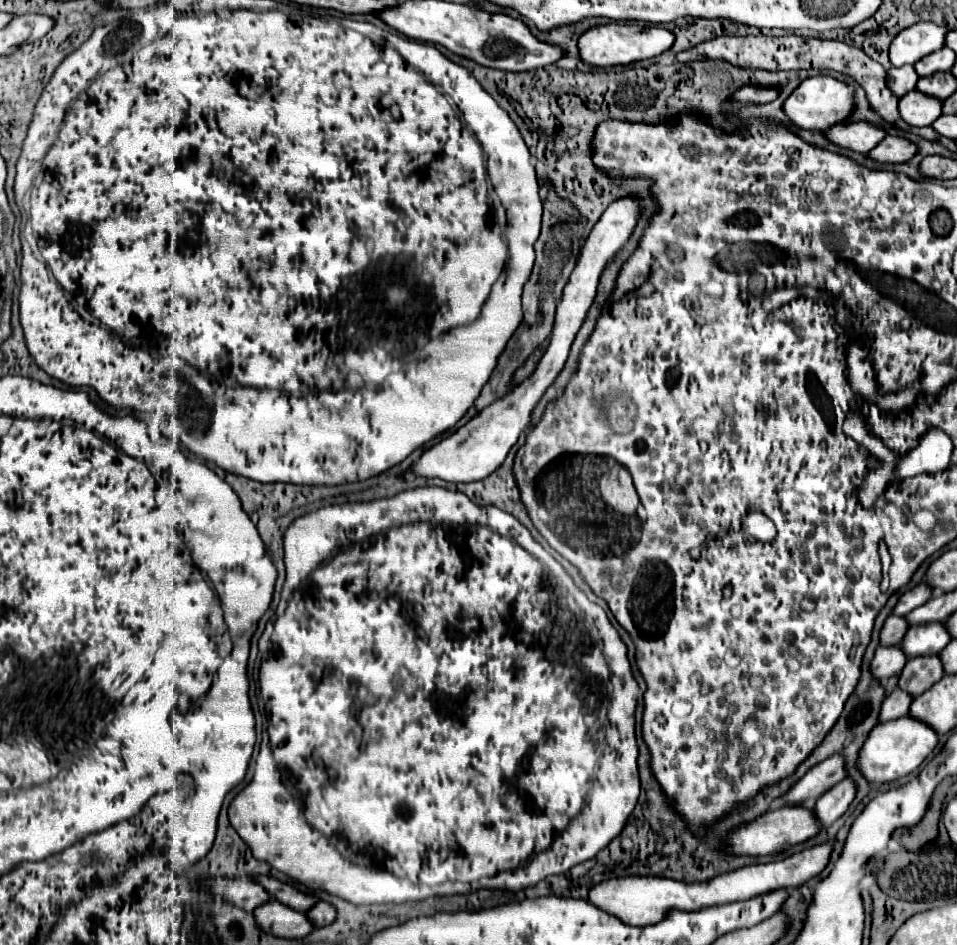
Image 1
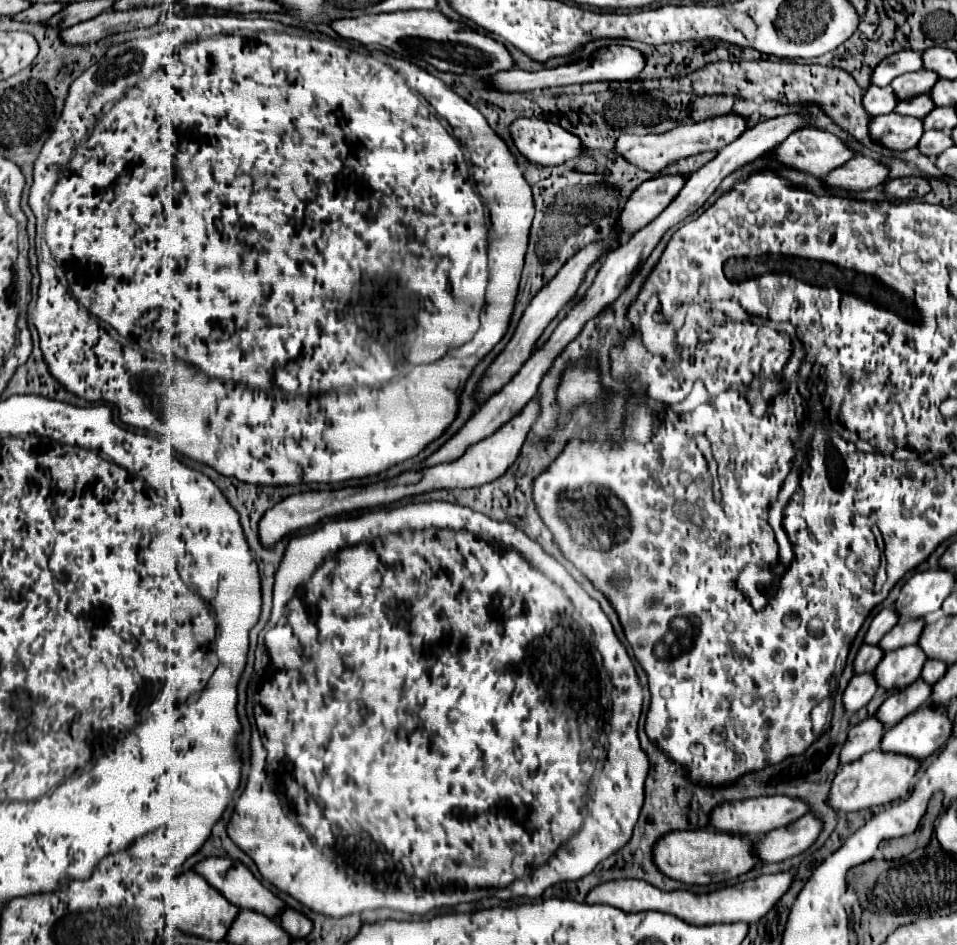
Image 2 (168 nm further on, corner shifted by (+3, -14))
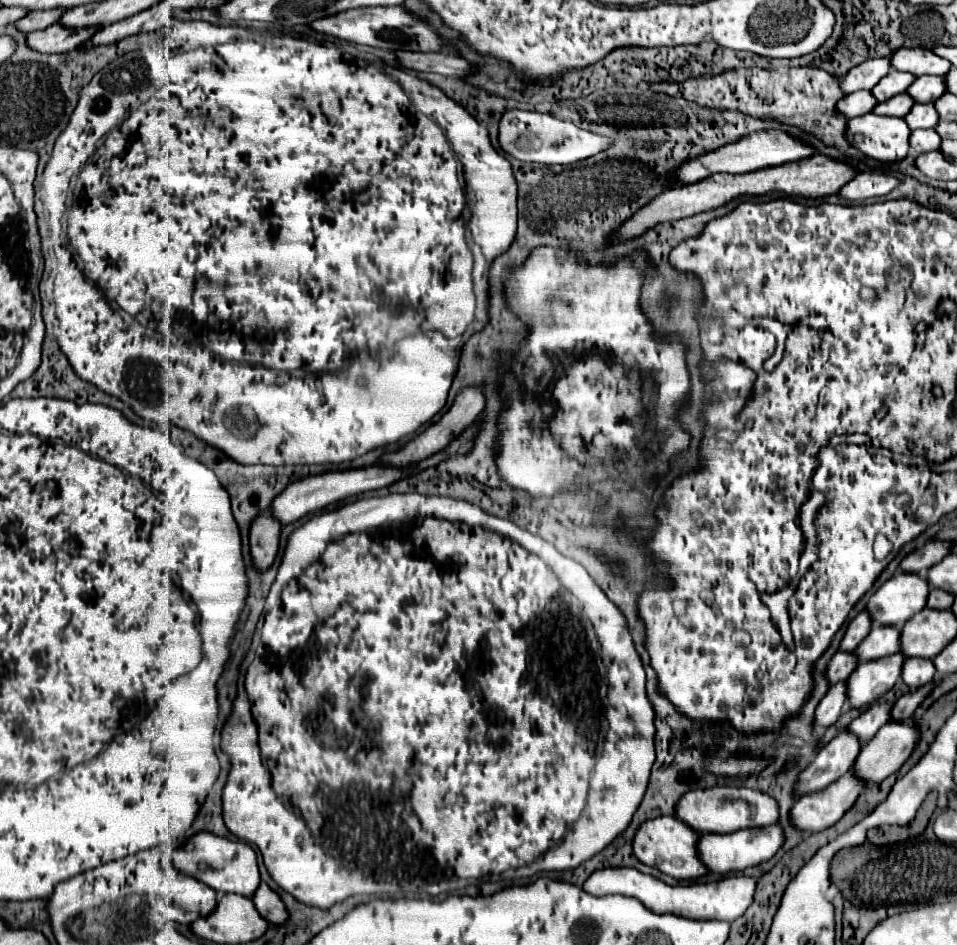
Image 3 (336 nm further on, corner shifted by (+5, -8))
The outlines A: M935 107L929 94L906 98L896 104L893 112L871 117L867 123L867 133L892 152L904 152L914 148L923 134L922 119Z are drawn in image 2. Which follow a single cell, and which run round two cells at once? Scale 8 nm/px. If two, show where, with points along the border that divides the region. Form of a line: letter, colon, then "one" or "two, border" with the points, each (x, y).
A: two, border (893, 112), (907, 115), (921, 119)

